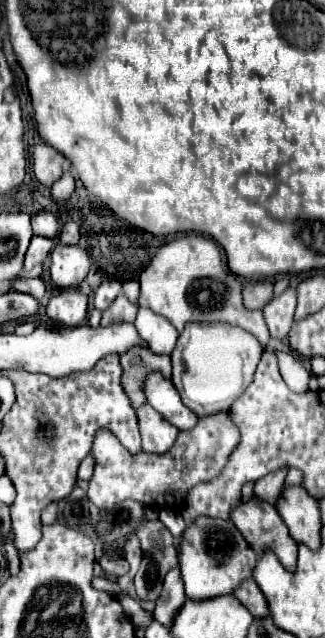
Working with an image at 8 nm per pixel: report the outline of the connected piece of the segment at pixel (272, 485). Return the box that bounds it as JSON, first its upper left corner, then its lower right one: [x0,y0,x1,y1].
[253,471,287,505]

